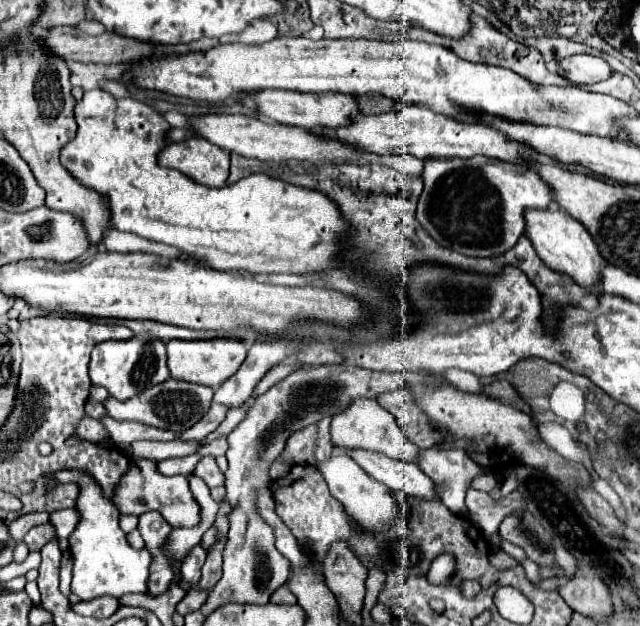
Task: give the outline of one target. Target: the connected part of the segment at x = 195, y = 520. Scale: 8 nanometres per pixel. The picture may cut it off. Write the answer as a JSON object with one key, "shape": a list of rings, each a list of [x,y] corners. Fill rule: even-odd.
{"shape":[[[134,460],[132,466],[130,466],[130,472],[122,478],[120,486],[118,486],[118,494],[114,494],[114,502],[118,506],[118,510],[122,514],[134,514],[134,516],[140,516],[144,512],[150,512],[150,510],[158,510],[164,520],[172,526],[172,528],[192,528],[192,526],[198,526],[200,524],[200,504],[196,502],[192,490],[190,490],[190,484],[188,484],[188,478],[186,476],[162,476],[156,472],[156,462],[152,460]]]}

